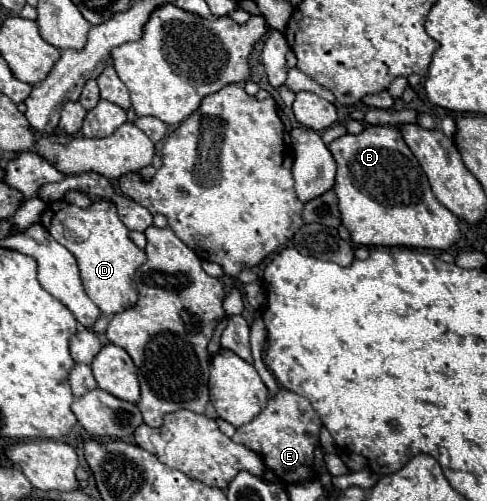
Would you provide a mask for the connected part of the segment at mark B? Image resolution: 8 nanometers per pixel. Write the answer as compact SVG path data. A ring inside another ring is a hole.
M366 126L362 134L344 134L338 140L330 142L328 150L338 164L334 192L338 196L342 226L350 232L350 238L356 246L406 246L448 250L460 238L456 216L436 200L426 174L422 172L418 160L406 146L396 126Z

